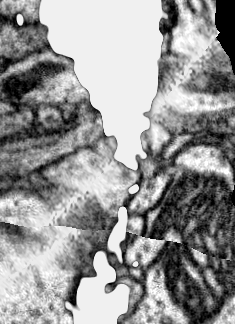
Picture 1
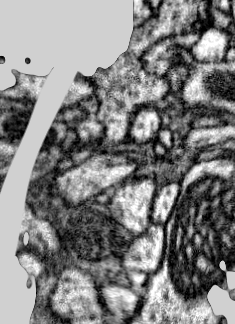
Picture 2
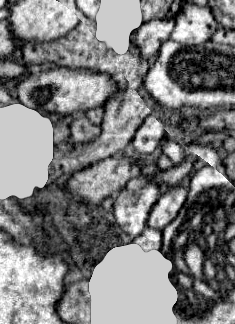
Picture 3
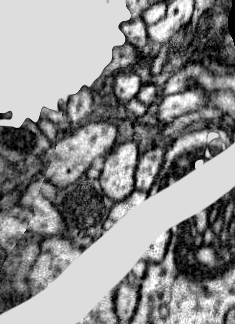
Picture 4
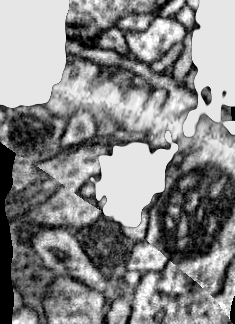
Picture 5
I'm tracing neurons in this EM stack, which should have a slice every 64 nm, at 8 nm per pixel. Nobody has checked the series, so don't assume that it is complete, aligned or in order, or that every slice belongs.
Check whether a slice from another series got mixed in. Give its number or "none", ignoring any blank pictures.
none

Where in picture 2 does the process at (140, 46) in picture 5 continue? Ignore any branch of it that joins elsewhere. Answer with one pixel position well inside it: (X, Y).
(215, 43)

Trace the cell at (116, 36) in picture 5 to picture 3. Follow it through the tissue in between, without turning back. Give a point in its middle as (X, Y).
(149, 37)

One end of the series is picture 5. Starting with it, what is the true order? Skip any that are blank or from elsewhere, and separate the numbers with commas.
5, 4, 2, 3, 1

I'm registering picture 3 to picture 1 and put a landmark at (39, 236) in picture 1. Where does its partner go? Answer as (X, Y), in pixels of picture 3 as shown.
(42, 233)

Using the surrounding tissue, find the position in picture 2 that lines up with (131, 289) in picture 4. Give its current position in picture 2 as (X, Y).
(126, 292)

